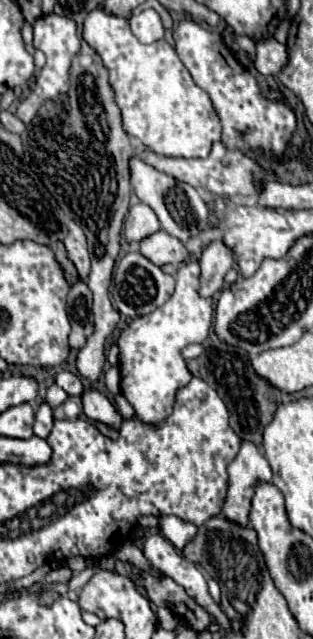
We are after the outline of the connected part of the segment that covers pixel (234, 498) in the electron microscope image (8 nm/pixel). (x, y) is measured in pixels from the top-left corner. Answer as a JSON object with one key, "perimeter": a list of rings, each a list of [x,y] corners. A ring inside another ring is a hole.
{"perimeter":[[[242,441],[238,455],[228,465],[228,475],[230,483],[222,515],[240,525],[248,525],[250,499],[258,481],[262,483],[272,479],[270,465],[258,447],[252,445],[252,441]]]}

